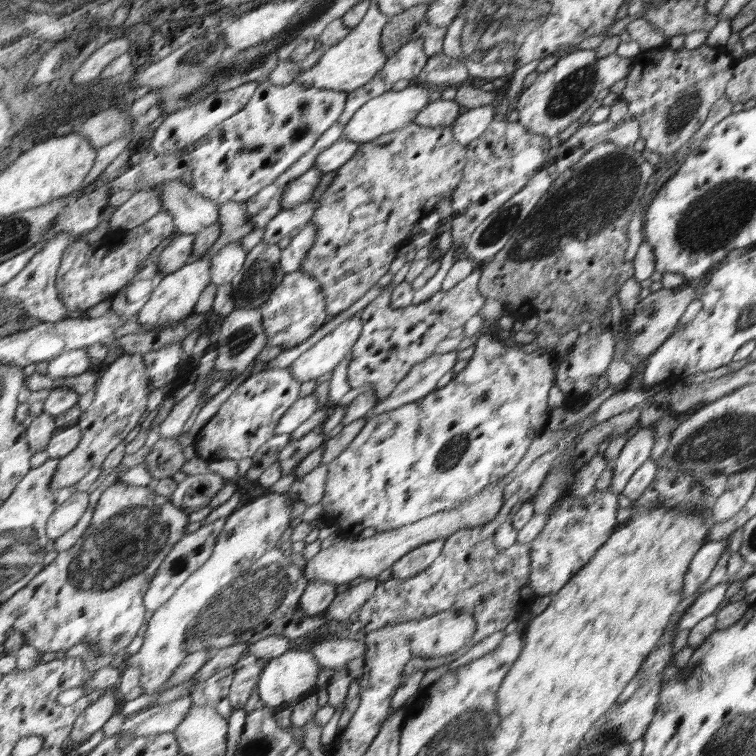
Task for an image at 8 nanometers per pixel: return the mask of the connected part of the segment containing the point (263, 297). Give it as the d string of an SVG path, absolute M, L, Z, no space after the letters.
M260 243L249 250L242 268L229 282L233 291L235 310L258 309L268 300L274 288L282 282L285 275L280 267L280 254L280 247L270 243Z

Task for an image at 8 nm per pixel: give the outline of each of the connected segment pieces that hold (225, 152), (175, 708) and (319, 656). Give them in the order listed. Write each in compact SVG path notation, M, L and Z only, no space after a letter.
M270 82L259 84L247 104L237 114L214 127L197 140L190 151L192 190L214 200L219 205L227 202L246 202L259 195L265 187L275 183L288 167L303 158L342 115L348 93L333 89L303 89L298 85L280 86Z
M189 695L170 701L164 705L150 705L137 713L128 715L122 733L132 738L150 734L174 732L192 707Z
M346 635L332 640L315 642L310 652L314 653L315 659L326 668L335 669L342 667L366 656L367 645L364 640L348 639Z

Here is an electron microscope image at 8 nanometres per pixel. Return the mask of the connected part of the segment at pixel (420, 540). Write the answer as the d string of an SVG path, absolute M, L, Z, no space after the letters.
M500 482L491 484L478 496L474 496L470 501L460 504L458 508L446 512L436 512L416 523L408 524L406 527L398 528L388 532L374 534L371 538L366 538L356 542L342 542L341 540L330 546L327 550L321 550L310 560L305 567L303 576L307 579L306 584L315 582L334 582L337 585L350 583L358 577L364 580L377 578L383 571L392 568L408 552L415 550L422 544L441 539L448 539L464 529L483 527L484 524L491 523L495 515L503 509L506 503L504 486Z

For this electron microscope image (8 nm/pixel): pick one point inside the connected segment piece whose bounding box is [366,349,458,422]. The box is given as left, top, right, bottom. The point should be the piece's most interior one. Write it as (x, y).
(422, 380)

